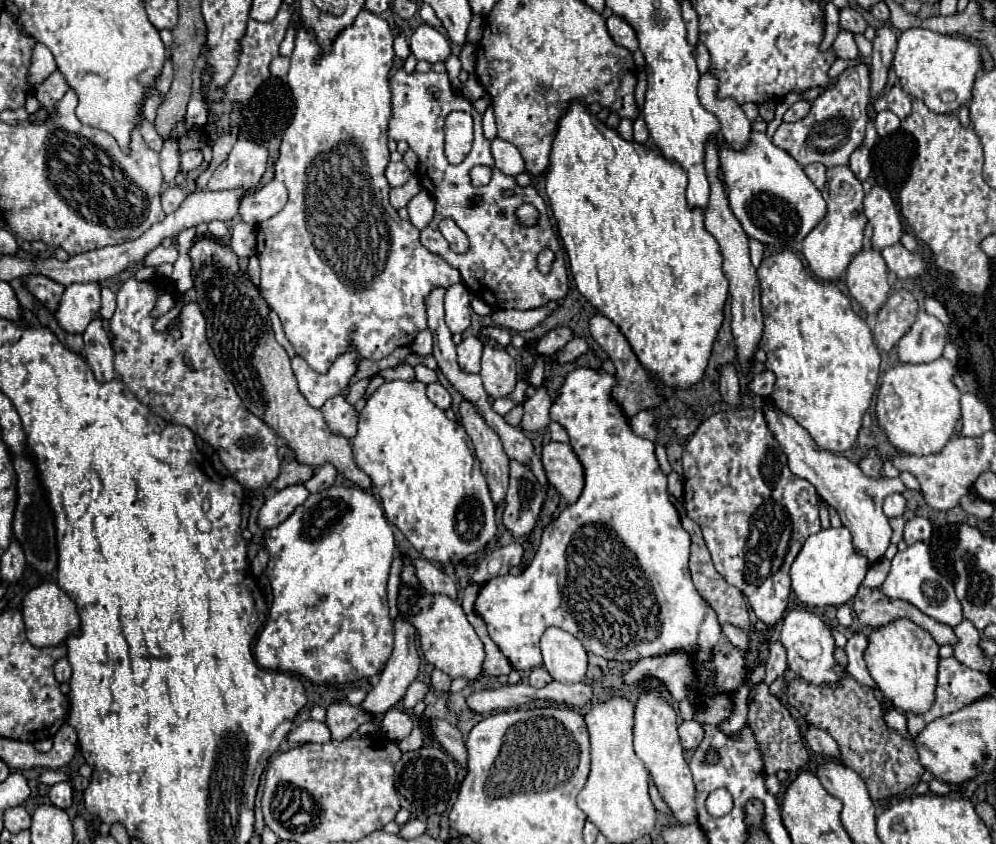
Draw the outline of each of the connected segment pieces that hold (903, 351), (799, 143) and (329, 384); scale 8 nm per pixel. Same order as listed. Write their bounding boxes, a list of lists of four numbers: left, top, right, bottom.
[[898,312,946,362],[772,66,870,168],[292,342,358,408]]

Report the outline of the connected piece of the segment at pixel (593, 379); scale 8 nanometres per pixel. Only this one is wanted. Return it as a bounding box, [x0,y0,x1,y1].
[474,368,720,686]

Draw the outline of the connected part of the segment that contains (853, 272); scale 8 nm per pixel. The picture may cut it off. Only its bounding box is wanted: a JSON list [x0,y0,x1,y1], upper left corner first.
[846,250,888,314]

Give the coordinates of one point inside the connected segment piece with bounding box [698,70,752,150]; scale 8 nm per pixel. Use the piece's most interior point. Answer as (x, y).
(734, 126)

